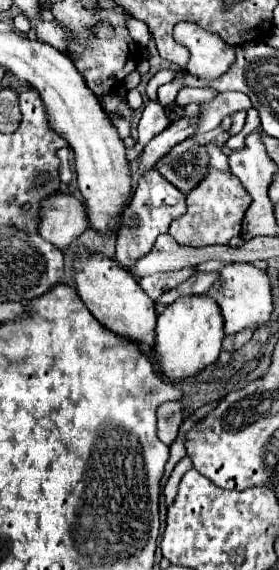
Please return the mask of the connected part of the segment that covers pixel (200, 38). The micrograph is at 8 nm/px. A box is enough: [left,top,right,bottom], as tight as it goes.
[175,23,235,79]

